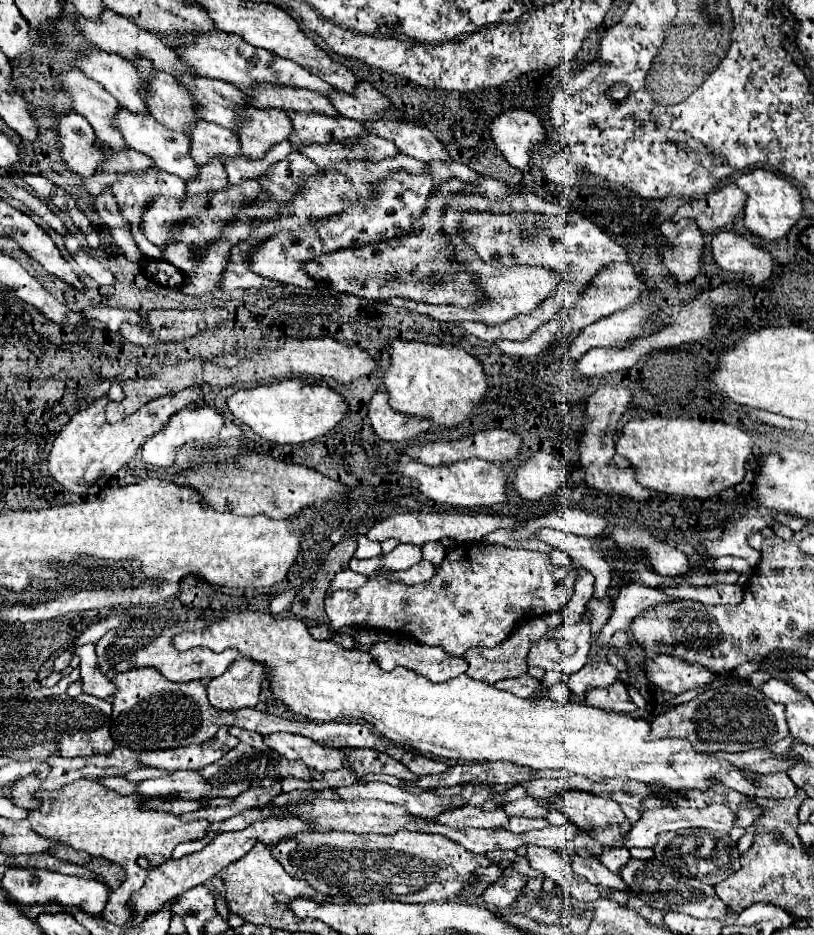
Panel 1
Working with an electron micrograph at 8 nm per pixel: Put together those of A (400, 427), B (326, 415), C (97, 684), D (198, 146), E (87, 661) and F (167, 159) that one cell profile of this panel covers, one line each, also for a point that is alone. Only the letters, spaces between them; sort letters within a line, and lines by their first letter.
A
B
C E
D
F

